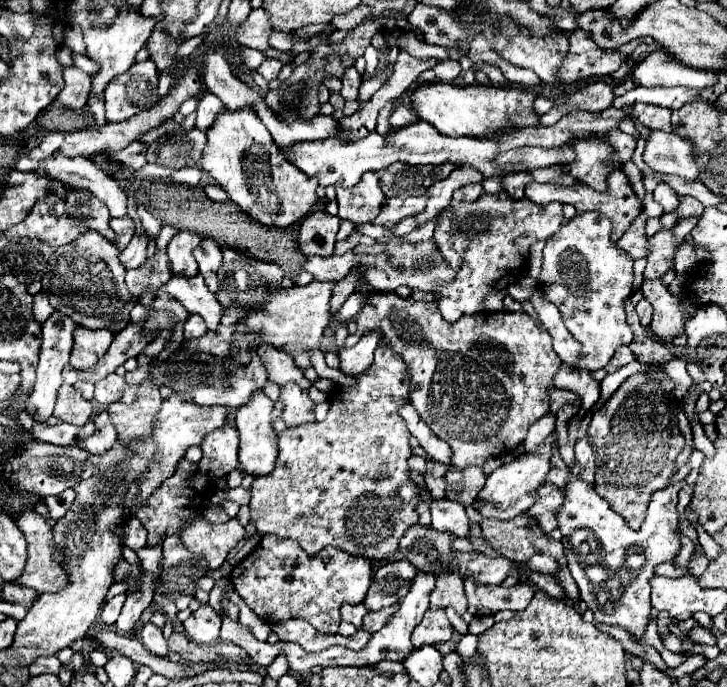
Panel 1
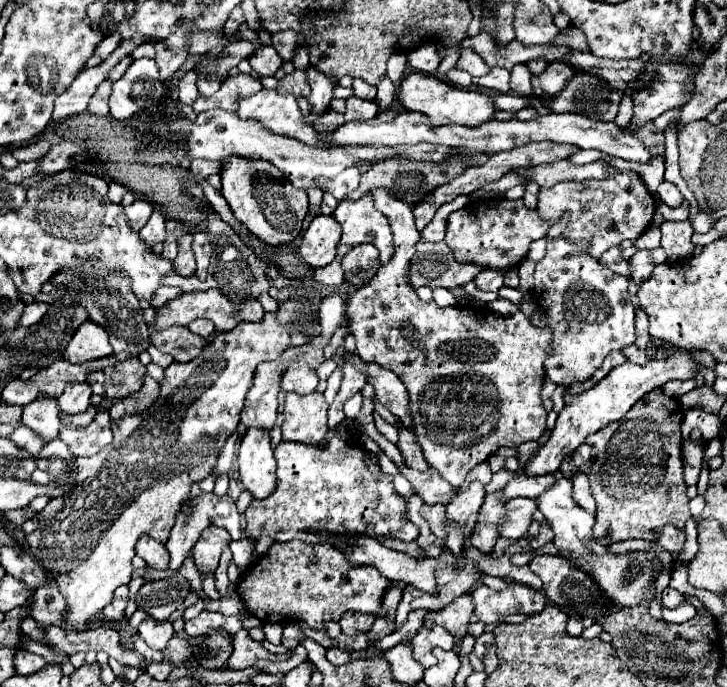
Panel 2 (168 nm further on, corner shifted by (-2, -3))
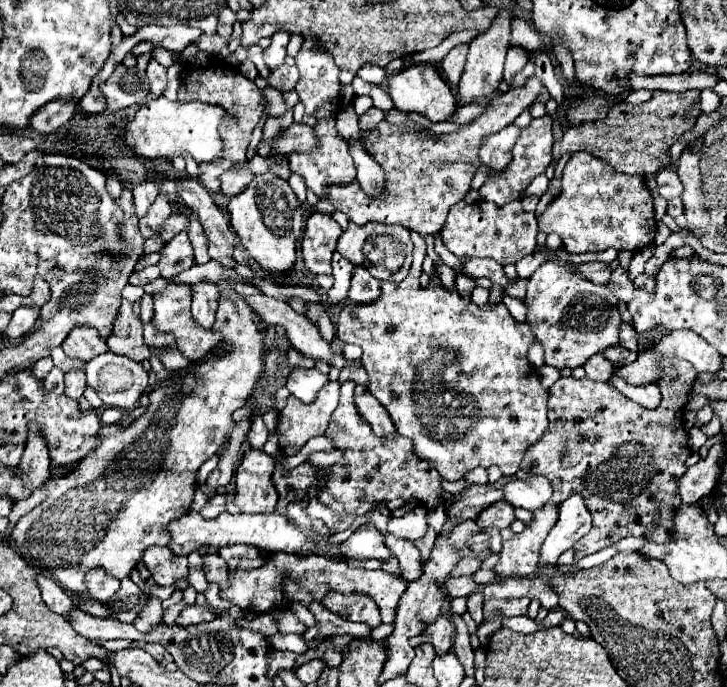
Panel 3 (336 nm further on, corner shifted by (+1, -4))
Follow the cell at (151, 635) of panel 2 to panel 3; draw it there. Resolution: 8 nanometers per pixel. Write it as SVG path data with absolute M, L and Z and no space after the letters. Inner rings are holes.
M151 598L149 604L139 612L139 616L133 620L135 628L143 634L149 634L155 626L163 624L163 608L161 608L161 600Z

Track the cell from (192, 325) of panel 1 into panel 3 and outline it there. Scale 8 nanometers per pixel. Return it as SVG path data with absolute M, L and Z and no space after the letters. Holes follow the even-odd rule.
M199 282L193 286L193 304L191 304L191 316L197 326L211 330L215 322L215 312L217 312L217 294L219 290L215 284L209 282Z

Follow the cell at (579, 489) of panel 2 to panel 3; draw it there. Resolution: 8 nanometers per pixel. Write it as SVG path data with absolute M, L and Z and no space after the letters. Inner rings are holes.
M581 494L569 496L559 506L559 520L549 532L541 548L541 564L557 564L559 554L573 548L573 544L591 530L591 514L583 504Z

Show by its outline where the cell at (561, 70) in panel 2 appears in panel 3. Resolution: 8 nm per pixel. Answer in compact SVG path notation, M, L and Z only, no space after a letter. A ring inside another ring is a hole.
M531 76L525 86L511 88L509 92L491 98L489 110L485 110L485 114L481 114L467 128L453 134L441 134L437 142L433 142L433 138L431 142L421 142L417 134L401 134L401 130L393 130L393 126L389 126L385 120L379 122L373 132L363 132L363 136L369 154L381 164L387 174L387 196L369 198L363 194L357 182L353 182L345 188L333 186L333 190L329 190L329 200L335 202L335 210L341 210L357 226L363 226L367 222L383 222L401 224L409 230L419 232L421 236L437 234L445 224L449 208L457 204L469 190L475 166L481 162L477 158L477 146L481 138L513 124L513 120L527 106L537 102L539 90L541 80Z

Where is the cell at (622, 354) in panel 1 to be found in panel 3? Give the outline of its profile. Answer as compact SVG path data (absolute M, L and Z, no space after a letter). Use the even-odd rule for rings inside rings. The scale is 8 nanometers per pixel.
M595 354L593 358L589 358L589 362L585 362L585 372L587 372L587 378L591 380L609 380L613 376L613 364L603 356L603 354Z

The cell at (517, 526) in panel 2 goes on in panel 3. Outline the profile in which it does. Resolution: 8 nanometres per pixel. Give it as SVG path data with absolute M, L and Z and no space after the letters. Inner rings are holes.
M505 500L501 502L495 502L493 506L489 506L489 510L483 510L481 516L477 516L477 524L481 524L483 528L509 528L515 520L515 514L513 514L513 506Z

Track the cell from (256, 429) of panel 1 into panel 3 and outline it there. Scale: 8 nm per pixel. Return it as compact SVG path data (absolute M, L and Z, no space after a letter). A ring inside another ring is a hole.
M249 448L243 454L241 464L235 474L235 504L241 512L257 514L257 512L273 512L277 504L277 492L271 484L271 474L275 468L275 460L267 456L263 450Z

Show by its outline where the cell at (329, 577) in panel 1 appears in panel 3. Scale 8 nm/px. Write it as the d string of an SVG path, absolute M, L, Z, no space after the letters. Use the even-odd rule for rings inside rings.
M285 552L269 554L261 568L253 570L235 570L235 580L229 577L229 567L217 553L207 554L202 564L205 577L209 583L220 586L220 596L231 600L245 612L269 614L291 608L291 604L303 604L309 608L311 600L321 602L329 592L341 594L365 594L373 598L381 610L381 620L385 624L395 620L395 610L401 594L407 590L407 582L401 576L393 576L385 570L365 570L359 566L341 564L335 560L327 560L323 556L293 556Z

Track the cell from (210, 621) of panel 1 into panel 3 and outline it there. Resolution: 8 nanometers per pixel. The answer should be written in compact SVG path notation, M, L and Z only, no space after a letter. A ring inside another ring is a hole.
M187 606L181 614L179 614L179 618L177 618L177 624L179 626L195 626L195 624L201 624L201 622L209 622L209 620L213 620L215 616L209 612L209 610L203 610L201 606Z

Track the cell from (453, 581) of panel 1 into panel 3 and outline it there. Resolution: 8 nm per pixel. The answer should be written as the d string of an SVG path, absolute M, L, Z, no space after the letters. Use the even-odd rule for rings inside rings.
M439 616L433 624L429 624L425 628L425 632L421 636L411 638L411 644L417 646L421 642L431 642L435 646L435 654L445 654L451 650L451 642L453 642L453 620L447 616Z

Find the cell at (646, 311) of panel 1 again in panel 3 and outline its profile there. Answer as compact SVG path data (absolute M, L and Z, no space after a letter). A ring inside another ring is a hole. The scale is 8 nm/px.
M621 324L621 338L619 338L619 346L637 352L639 350L639 334L633 328L633 324Z

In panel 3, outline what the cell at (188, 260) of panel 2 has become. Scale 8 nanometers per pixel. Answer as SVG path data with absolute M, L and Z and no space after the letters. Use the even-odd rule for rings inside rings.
M179 232L171 242L167 242L161 250L159 270L163 278L171 278L185 268L191 268L193 262L193 248L185 232Z

